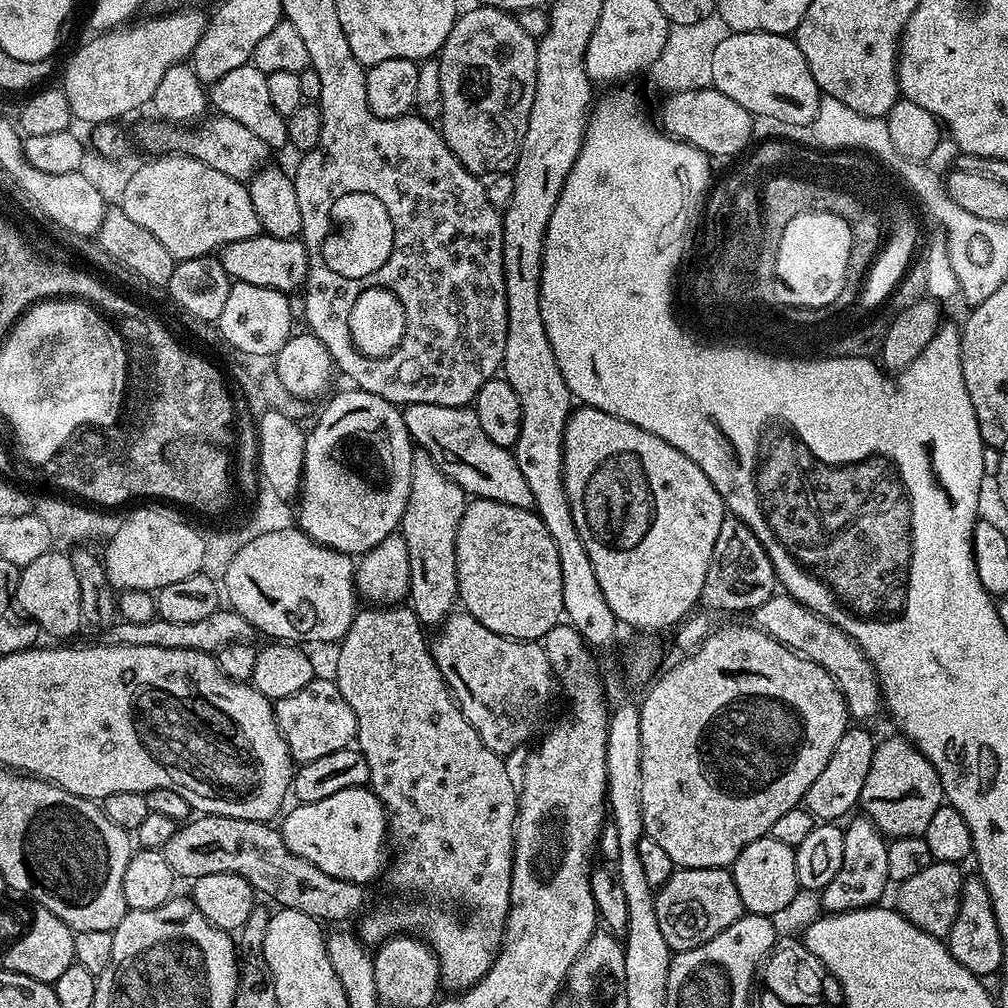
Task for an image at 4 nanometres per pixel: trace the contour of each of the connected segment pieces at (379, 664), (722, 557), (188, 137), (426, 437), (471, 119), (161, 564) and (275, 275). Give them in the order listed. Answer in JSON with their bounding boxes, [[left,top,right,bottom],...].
[[334,606,518,994],[700,515,778,613],[140,114,270,182],[403,404,535,510],[438,6,537,178],[102,508,204,594],[218,234,308,294]]

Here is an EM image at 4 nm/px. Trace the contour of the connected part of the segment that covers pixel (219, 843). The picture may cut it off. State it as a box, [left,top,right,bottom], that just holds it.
[162,814,365,922]

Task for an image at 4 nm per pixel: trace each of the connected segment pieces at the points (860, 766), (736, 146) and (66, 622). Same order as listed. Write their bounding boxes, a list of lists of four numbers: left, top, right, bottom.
[[803,726,877,821],[658,88,754,158],[16,550,84,636]]

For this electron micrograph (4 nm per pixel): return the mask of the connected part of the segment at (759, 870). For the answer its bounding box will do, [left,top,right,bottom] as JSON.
[730,834,801,917]

